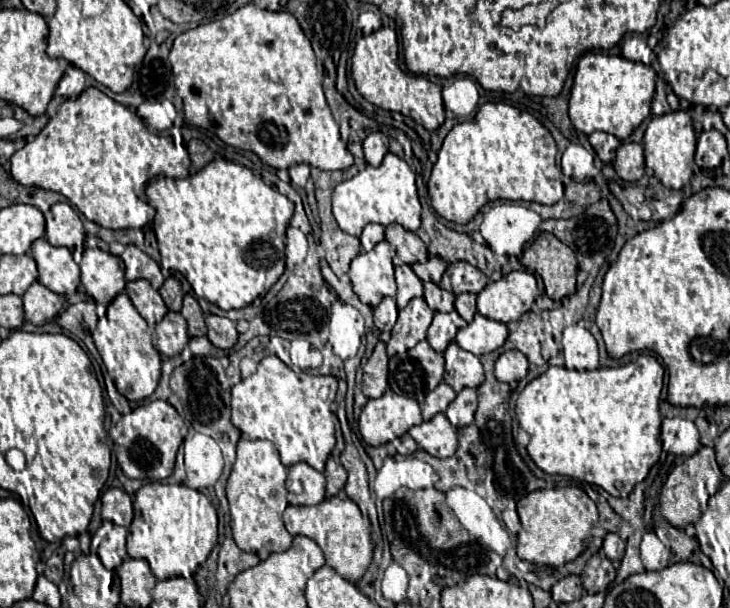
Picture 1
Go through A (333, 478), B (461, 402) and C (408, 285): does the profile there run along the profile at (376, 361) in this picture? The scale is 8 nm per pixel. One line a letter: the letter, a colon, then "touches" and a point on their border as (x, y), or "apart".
A: apart
B: apart
C: apart

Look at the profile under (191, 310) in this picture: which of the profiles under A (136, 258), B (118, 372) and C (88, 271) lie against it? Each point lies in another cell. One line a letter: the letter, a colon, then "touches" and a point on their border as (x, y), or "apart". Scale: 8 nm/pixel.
A: apart
B: apart
C: apart

